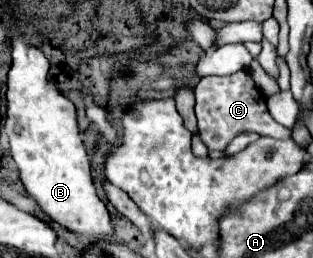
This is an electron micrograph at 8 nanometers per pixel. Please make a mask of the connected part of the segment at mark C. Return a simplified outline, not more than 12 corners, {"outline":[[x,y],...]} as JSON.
{"outline":[[248,70],[202,78],[196,118],[208,150],[240,132],[290,138]]}

